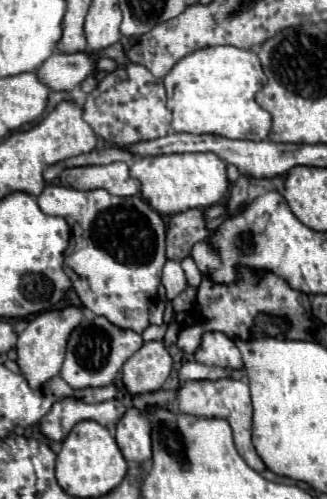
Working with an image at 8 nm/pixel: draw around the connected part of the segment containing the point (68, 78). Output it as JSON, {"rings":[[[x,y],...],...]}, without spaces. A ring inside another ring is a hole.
{"rings":[[[54,52],[38,70],[40,80],[50,86],[52,90],[66,90],[70,92],[74,86],[82,84],[94,70],[98,62],[96,52]]]}

